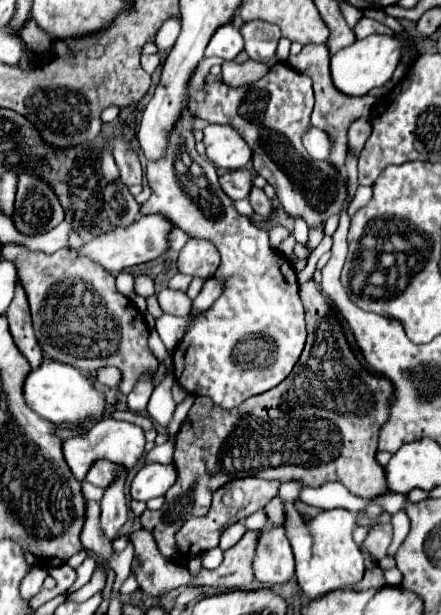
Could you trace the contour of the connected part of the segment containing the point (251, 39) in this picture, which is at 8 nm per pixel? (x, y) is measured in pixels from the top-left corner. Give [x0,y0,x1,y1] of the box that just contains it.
[240,21,280,69]

